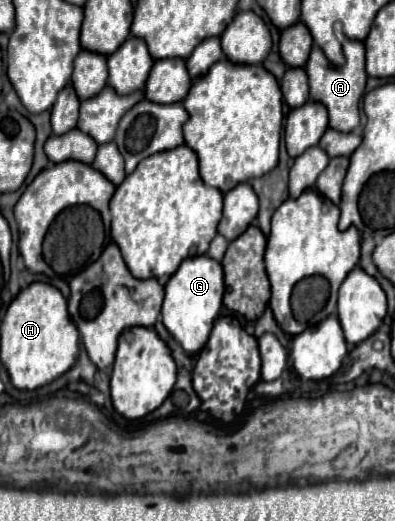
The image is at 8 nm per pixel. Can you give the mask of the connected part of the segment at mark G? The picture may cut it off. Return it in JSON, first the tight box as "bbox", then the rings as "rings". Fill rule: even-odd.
{"bbox":[161,255,223,355],"rings":[[[207,255],[185,259],[167,281],[161,321],[175,337],[175,341],[185,349],[185,353],[197,355],[205,347],[205,341],[209,339],[209,329],[213,327],[213,321],[219,317],[221,311],[223,293],[223,267],[219,261],[209,259]]]}

